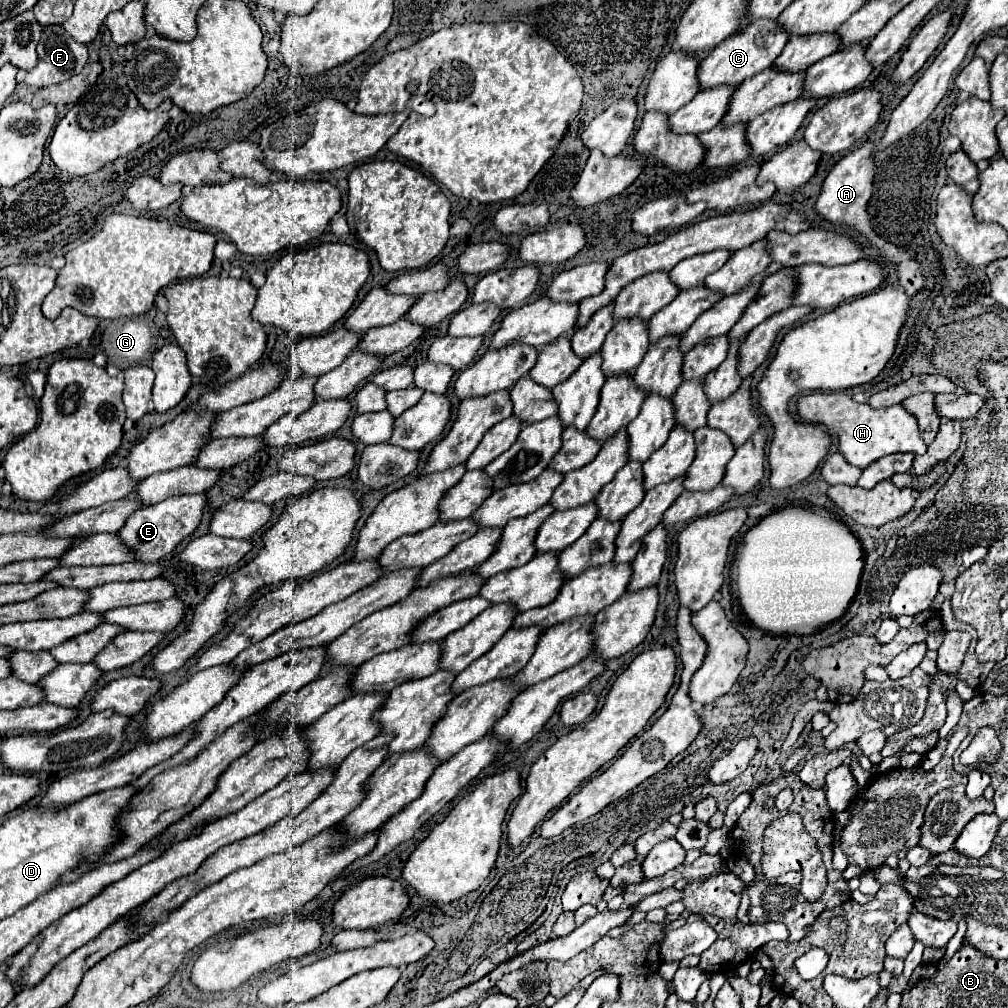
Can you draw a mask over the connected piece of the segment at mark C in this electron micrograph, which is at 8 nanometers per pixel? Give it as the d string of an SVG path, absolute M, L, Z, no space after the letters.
M754 21L746 31L728 37L714 51L710 51L708 57L700 61L698 73L696 73L700 91L714 89L720 85L730 85L730 87L742 85L742 81L754 77L762 69L768 69L774 57L778 57L778 53L784 49L786 41L788 41L788 35L778 29L776 21Z

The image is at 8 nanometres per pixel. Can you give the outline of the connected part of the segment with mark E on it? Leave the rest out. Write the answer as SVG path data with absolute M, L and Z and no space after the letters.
M204 493L170 497L168 501L160 501L156 505L134 511L126 519L124 527L116 531L116 535L134 553L136 563L156 563L160 557L168 555L184 537L188 537L198 527L204 503L206 503Z

